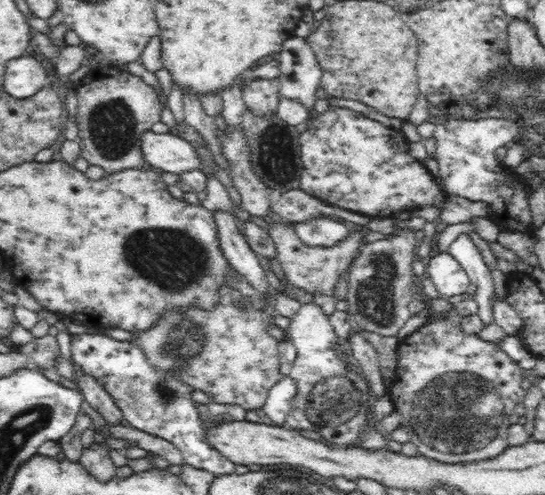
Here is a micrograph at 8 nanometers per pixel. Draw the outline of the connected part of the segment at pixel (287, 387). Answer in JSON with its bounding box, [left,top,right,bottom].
[262,376,297,424]

